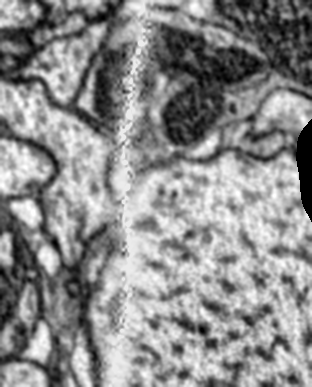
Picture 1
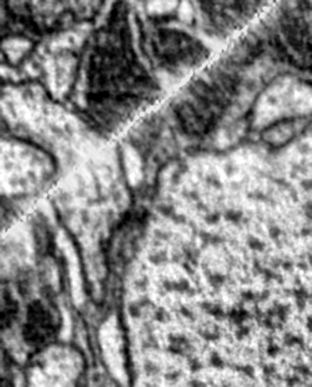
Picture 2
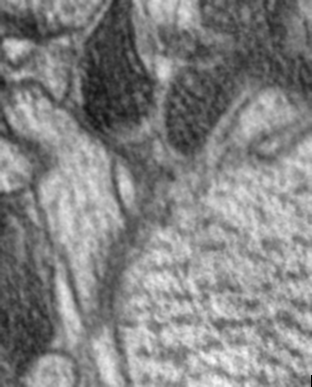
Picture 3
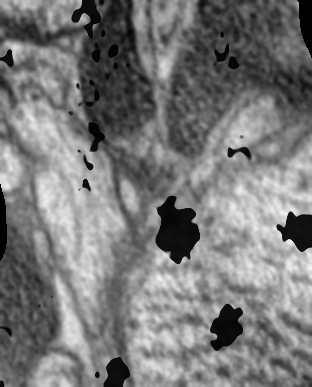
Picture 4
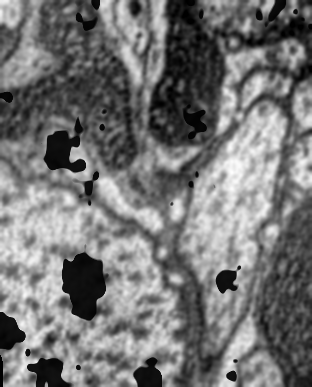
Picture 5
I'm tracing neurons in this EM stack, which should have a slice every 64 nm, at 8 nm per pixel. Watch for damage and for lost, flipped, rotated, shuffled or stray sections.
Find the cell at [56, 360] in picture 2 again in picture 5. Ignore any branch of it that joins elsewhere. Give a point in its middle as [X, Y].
[262, 383]

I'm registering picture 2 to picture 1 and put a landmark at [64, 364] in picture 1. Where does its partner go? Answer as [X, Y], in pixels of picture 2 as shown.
[90, 346]

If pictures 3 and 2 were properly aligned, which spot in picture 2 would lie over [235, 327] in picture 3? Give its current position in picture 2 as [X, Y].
[245, 319]

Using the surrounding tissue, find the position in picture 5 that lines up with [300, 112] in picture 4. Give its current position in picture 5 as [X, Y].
[4, 127]

